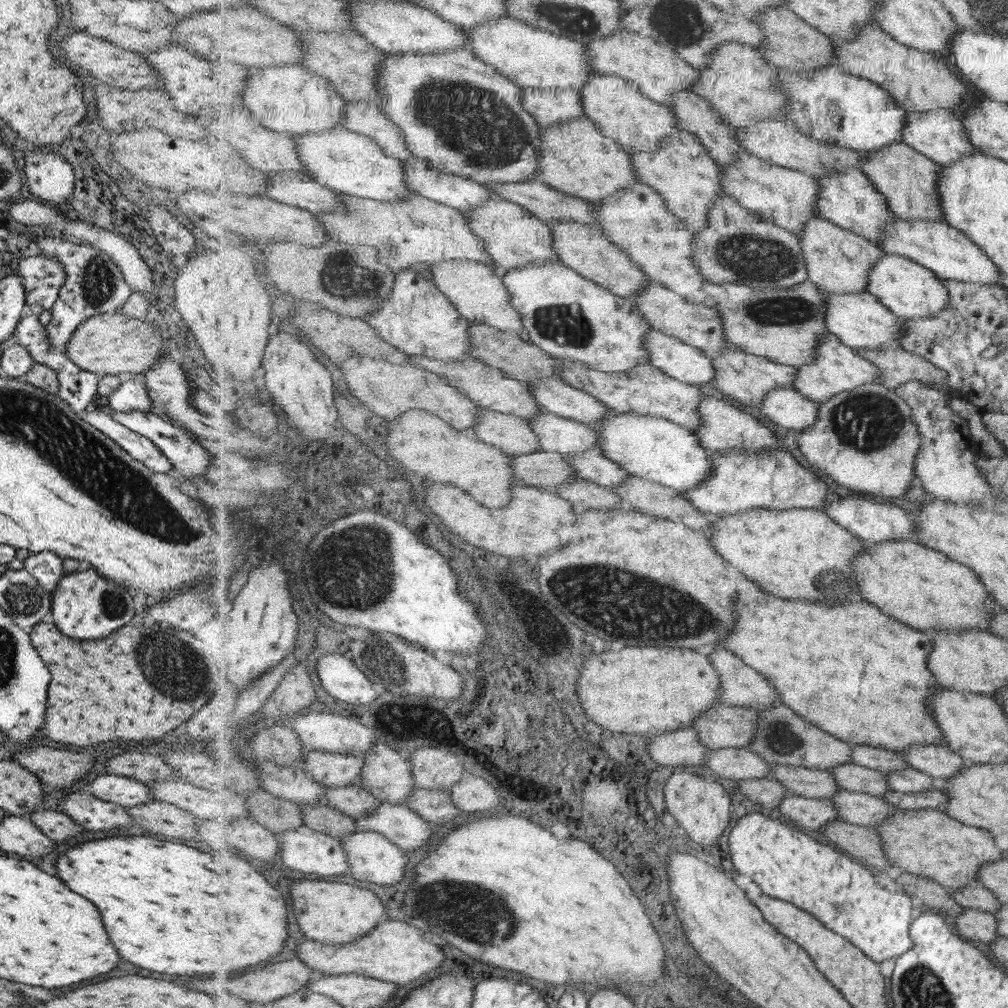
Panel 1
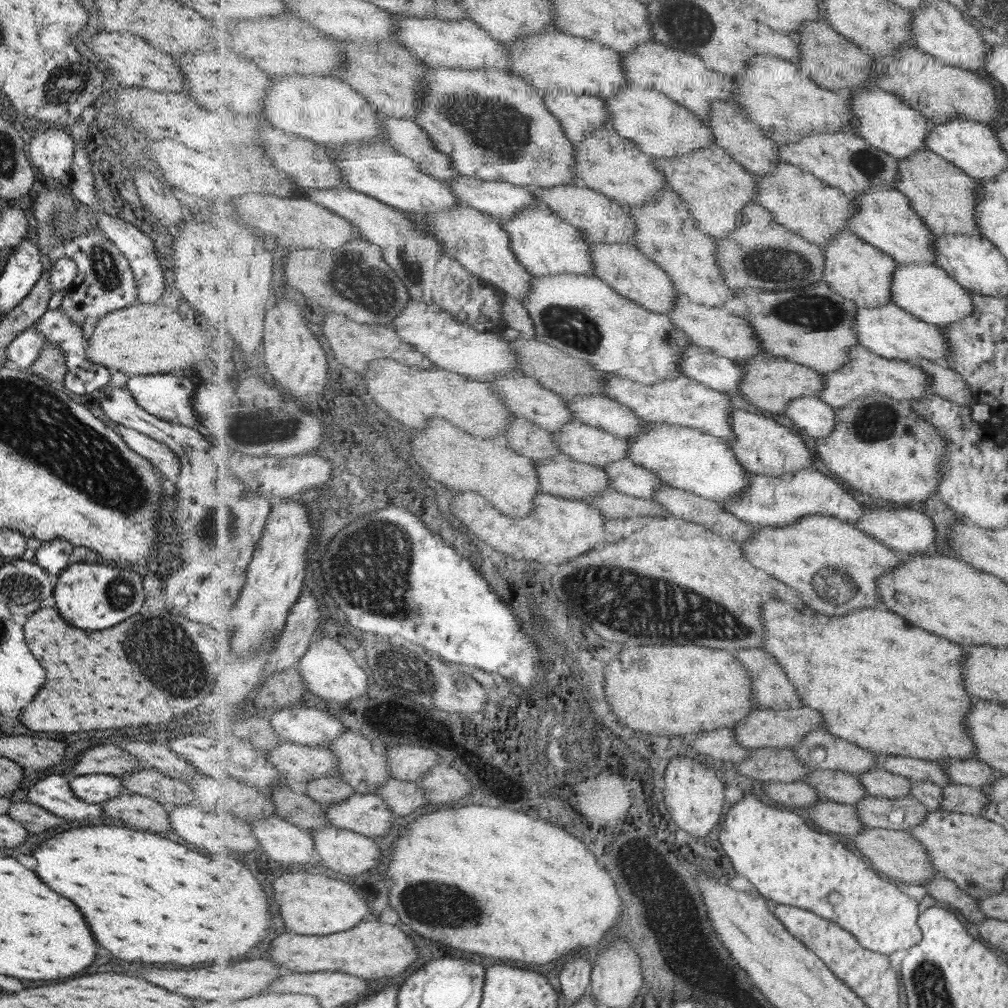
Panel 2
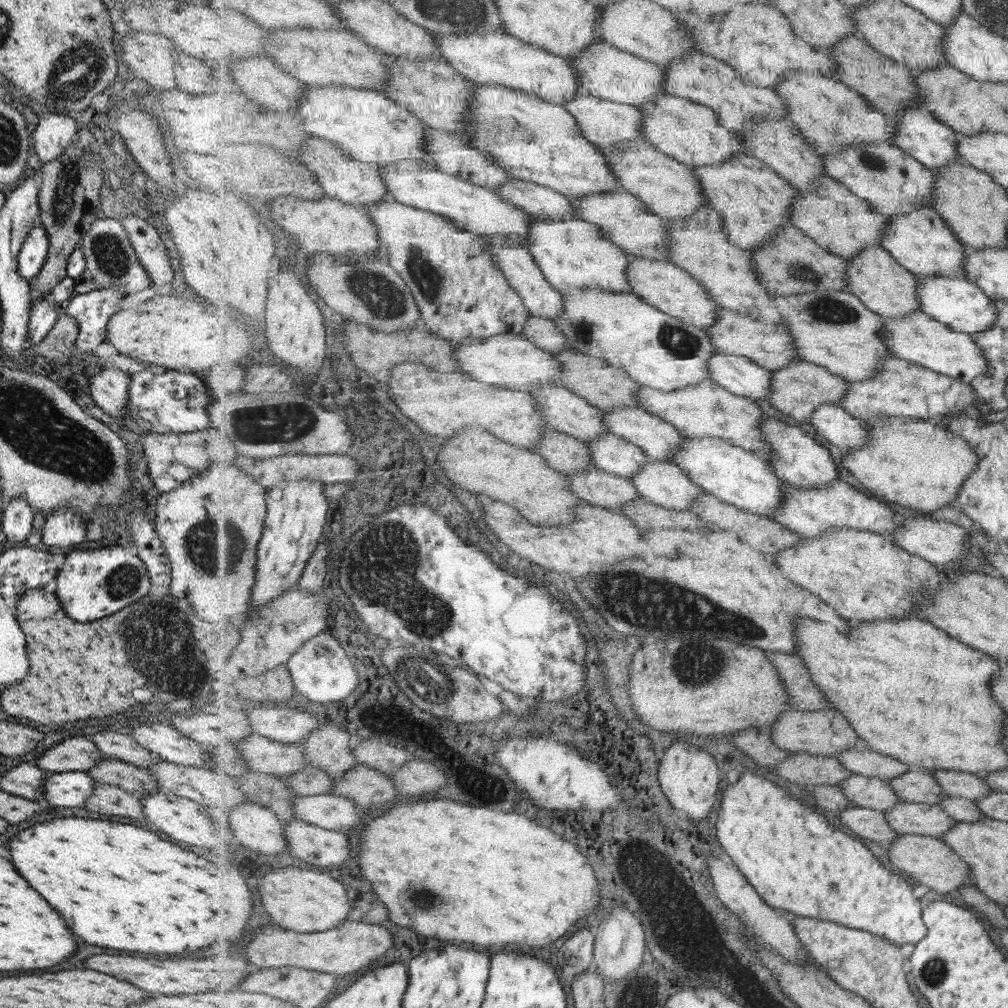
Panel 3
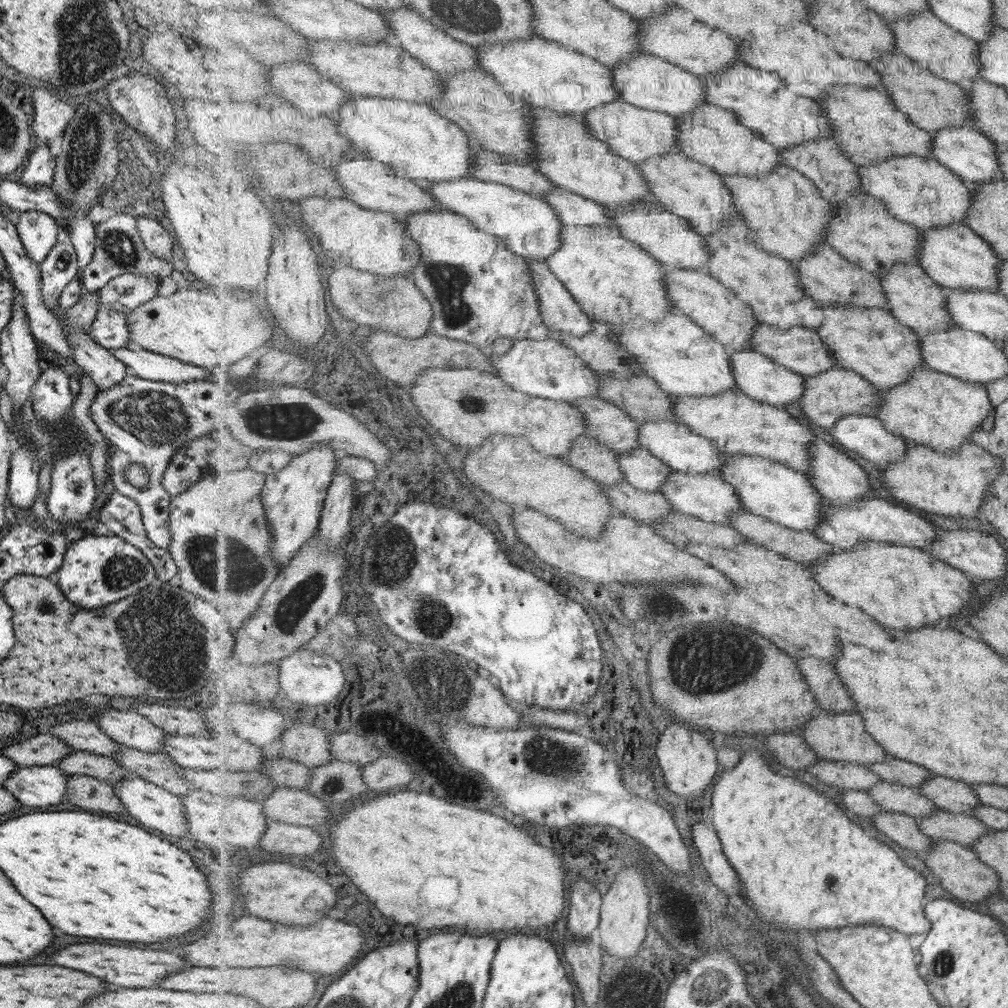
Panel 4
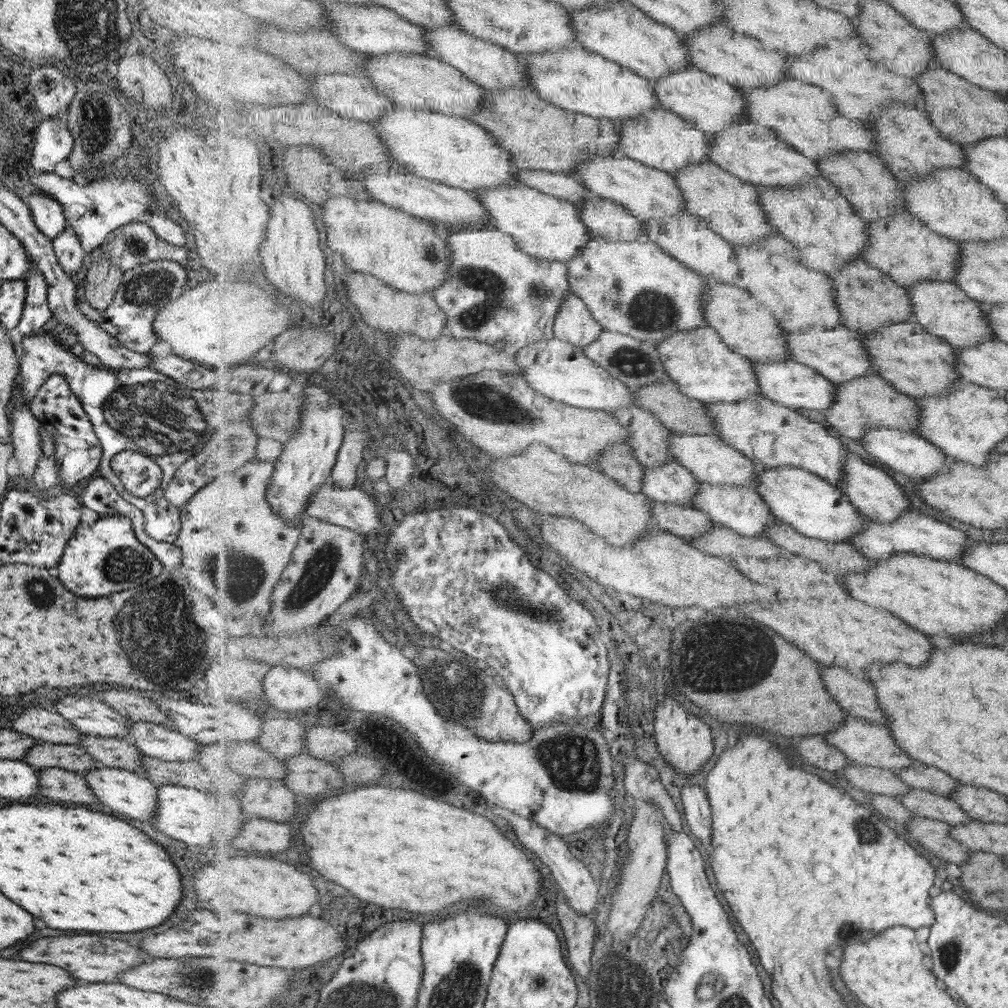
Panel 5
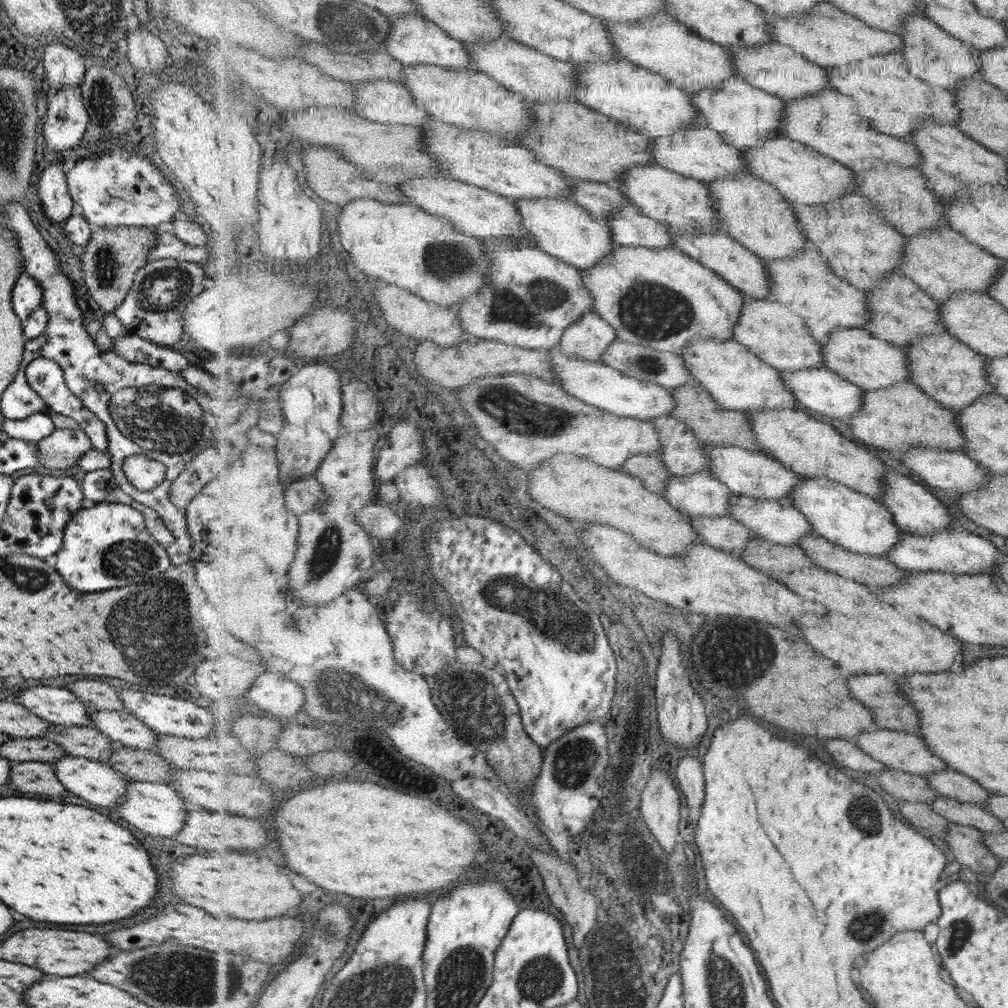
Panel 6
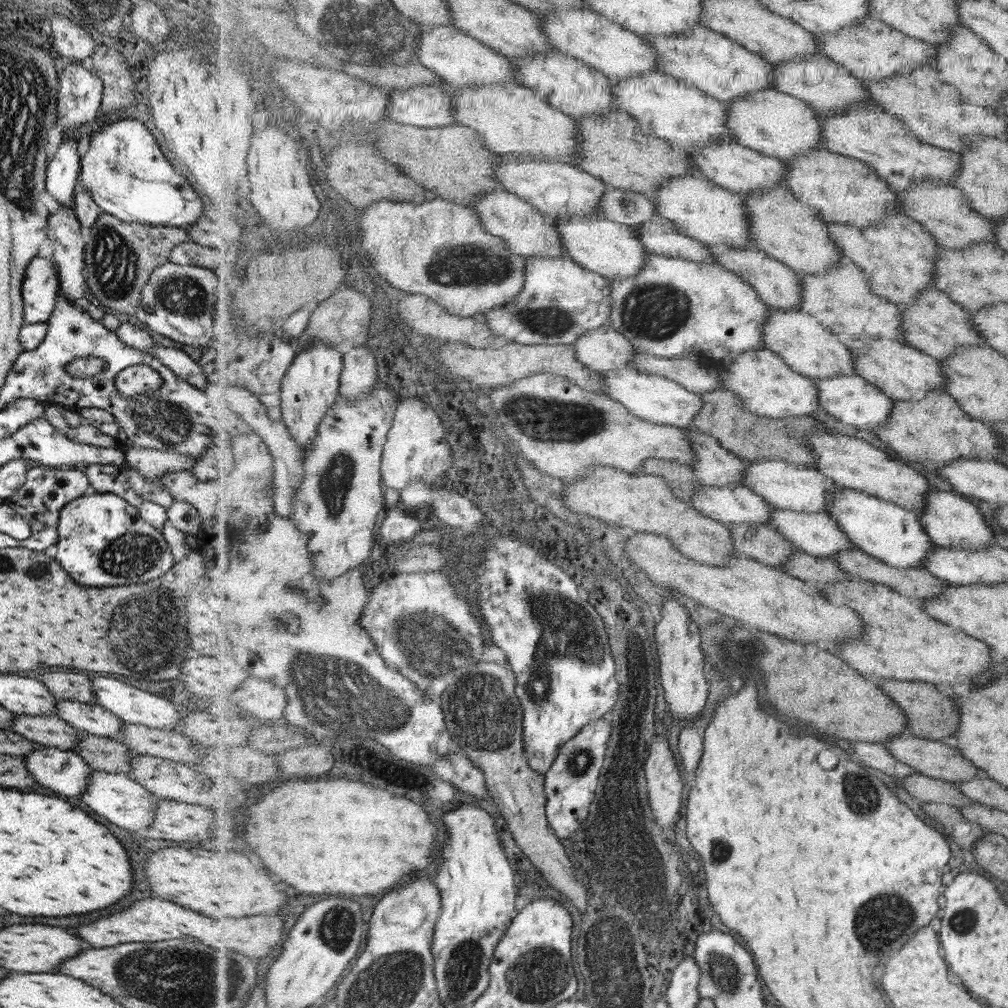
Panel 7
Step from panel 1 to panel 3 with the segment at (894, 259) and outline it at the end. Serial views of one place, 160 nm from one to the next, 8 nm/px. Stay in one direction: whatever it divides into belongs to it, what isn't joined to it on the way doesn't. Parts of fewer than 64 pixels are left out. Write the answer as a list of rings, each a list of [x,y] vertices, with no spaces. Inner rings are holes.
[[[936,277],[921,279],[918,293],[920,296],[921,310],[932,316],[935,320],[948,324],[957,332],[975,335],[993,328],[998,321],[998,306],[996,300],[991,298],[975,283],[965,277]]]

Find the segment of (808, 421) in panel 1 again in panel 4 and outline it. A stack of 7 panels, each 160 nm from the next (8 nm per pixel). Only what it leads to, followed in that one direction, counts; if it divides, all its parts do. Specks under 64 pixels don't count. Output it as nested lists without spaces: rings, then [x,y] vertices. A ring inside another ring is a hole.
[[[849,414],[829,432],[841,445],[878,465],[897,462],[910,449],[910,440],[890,431],[879,417]]]

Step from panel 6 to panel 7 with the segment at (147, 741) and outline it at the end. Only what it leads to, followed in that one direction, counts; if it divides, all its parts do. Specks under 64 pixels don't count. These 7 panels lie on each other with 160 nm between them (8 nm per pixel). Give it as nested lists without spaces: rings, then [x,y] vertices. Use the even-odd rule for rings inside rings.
[[[57,700],[52,712],[75,730],[96,737],[120,738],[120,728],[125,723],[102,706],[93,703]]]

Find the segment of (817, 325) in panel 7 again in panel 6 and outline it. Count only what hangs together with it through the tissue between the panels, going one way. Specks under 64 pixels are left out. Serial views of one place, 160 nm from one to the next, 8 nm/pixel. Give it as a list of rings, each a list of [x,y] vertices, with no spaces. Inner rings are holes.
[[[748,296],[733,339],[744,344],[762,361],[777,367],[778,370],[793,371],[824,367],[824,341],[818,340],[810,333],[802,317],[770,298],[757,299]]]

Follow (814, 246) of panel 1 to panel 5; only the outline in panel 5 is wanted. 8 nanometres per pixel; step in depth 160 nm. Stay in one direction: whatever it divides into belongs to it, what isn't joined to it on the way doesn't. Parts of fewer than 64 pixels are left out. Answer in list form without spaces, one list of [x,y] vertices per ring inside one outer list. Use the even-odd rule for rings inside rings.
[[[925,281],[907,288],[914,304],[911,322],[919,323],[931,334],[944,338],[954,347],[962,348],[996,339],[994,328],[990,325],[981,302],[971,298],[957,283]]]

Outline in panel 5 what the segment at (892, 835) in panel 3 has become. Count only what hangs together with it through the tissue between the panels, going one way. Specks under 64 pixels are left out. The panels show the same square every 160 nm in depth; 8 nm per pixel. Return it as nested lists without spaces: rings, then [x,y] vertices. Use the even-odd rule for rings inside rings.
[[[917,815],[905,827],[911,838],[939,858],[958,864],[968,858],[969,849],[952,837],[952,825],[949,823]]]

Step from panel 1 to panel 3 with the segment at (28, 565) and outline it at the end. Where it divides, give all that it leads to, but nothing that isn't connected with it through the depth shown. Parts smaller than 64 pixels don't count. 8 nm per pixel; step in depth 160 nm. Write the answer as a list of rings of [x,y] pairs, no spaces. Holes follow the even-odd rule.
[[[59,508],[44,516],[39,538],[45,550],[62,551],[85,541],[85,525],[73,510]]]

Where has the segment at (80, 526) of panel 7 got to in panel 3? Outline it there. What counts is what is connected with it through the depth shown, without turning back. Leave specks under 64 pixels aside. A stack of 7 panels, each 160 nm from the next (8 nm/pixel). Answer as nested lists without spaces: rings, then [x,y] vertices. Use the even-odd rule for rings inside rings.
[[[121,546],[69,551],[62,568],[54,577],[54,594],[65,614],[75,622],[93,622],[121,610],[123,606],[131,605],[131,602],[148,593],[150,583],[141,559],[129,548]]]

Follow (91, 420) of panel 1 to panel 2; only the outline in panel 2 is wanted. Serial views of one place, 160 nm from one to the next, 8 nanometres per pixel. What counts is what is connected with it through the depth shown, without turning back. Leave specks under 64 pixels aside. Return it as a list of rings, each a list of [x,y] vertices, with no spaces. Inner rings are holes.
[[[110,423],[113,430],[135,454],[142,456],[157,469],[162,479],[176,480],[180,469],[177,455],[166,445],[129,427]]]

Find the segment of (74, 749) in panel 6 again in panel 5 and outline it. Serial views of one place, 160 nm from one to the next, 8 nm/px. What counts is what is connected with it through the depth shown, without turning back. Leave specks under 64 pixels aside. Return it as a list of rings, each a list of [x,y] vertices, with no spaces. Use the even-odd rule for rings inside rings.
[[[83,735],[78,745],[103,767],[133,773],[141,771],[140,756],[143,754],[125,738]]]

